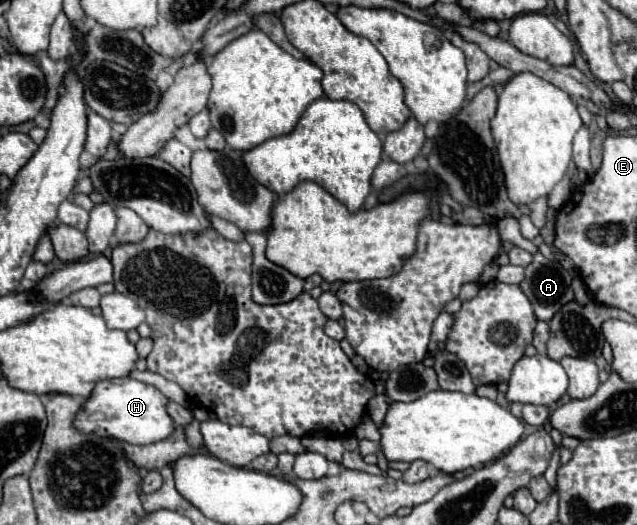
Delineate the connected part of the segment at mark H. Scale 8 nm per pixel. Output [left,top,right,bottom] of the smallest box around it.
[73,377,173,445]

